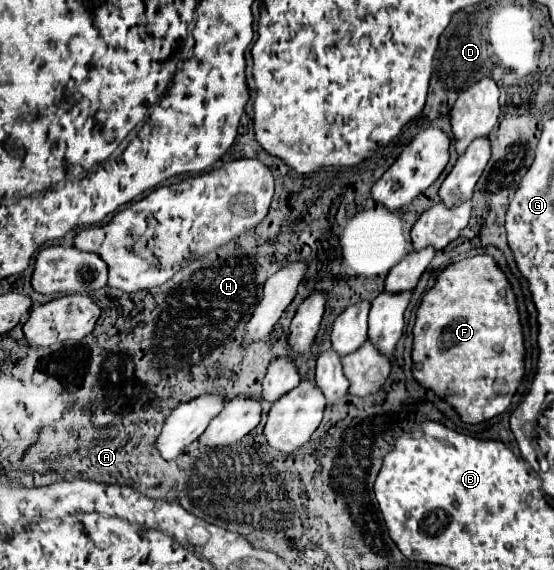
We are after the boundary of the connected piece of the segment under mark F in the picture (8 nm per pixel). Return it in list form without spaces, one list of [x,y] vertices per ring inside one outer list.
[[[487,254],[449,264],[423,296],[413,326],[413,378],[447,400],[465,424],[479,424],[507,410],[523,378],[523,330],[505,274]]]

